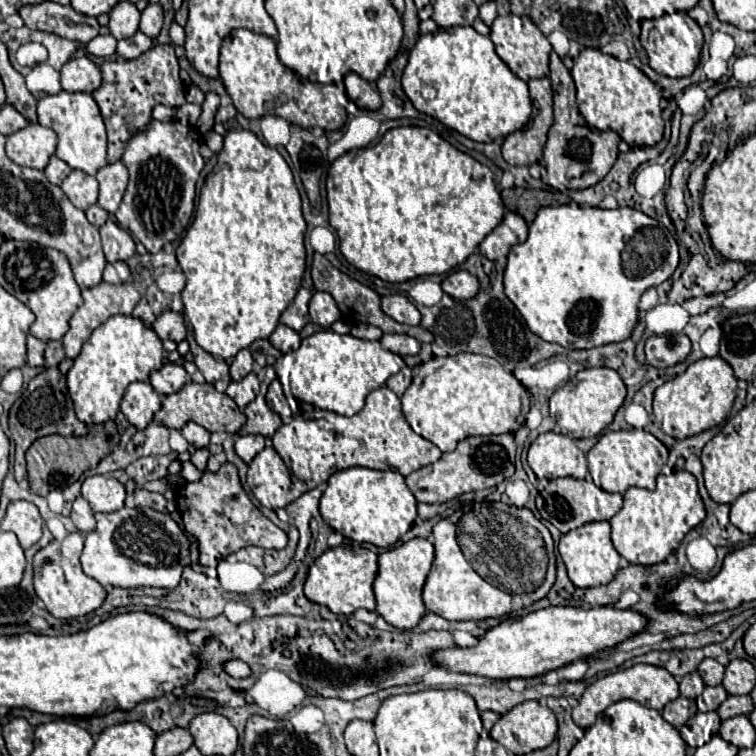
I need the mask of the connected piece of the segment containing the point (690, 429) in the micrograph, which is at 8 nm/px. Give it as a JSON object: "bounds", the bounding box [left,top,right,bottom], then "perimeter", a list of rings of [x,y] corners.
{"bounds":[653,358,737,438],"perimeter":[[[701,358],[693,362],[681,376],[665,382],[655,390],[653,398],[653,414],[655,422],[667,436],[673,438],[689,438],[707,428],[721,424],[731,412],[733,400],[737,394],[737,378],[733,368],[721,358]]]}

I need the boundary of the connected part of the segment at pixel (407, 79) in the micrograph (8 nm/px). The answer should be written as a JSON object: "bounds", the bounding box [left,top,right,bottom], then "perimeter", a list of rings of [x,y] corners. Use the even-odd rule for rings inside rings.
{"bounds":[403,26,531,142],"perimeter":[[[453,26],[453,28],[439,28],[431,34],[419,36],[417,44],[413,46],[407,66],[403,70],[403,88],[413,106],[419,112],[433,116],[435,120],[443,122],[445,126],[457,130],[459,134],[475,140],[475,142],[493,142],[499,136],[509,136],[521,130],[531,116],[531,100],[527,82],[521,80],[517,74],[505,68],[505,62],[493,52],[493,42],[487,36],[481,36],[473,26]],[[421,82],[431,84],[437,90],[435,100],[423,100],[419,94]]]}

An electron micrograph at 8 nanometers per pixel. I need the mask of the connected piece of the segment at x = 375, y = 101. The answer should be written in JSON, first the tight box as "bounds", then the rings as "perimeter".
{"bounds":[345,72,381,110],"perimeter":[[[349,72],[345,76],[345,92],[349,96],[349,100],[353,100],[359,108],[365,108],[365,110],[377,110],[381,106],[381,98],[379,98],[379,92],[377,88],[363,80],[359,74],[355,72]]]}

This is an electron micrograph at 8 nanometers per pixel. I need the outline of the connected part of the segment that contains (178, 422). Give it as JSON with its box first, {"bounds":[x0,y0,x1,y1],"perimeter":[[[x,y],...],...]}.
{"bounds":[155,382,245,434],"perimeter":[[[187,382],[179,392],[173,392],[173,394],[163,398],[163,406],[155,414],[155,420],[161,422],[167,428],[177,428],[177,430],[181,430],[187,422],[195,422],[209,432],[235,434],[245,424],[245,414],[237,408],[233,398],[217,392],[211,384],[207,384],[207,382],[205,384]]]}

